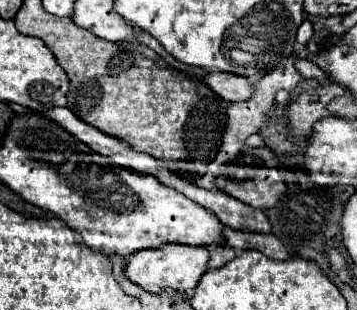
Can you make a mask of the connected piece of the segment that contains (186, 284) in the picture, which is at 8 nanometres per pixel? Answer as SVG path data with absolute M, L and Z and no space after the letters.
M165 244L165 248L159 250L141 250L125 260L123 274L139 288L159 294L165 290L177 290L177 292L189 292L199 284L199 278L207 270L209 250L207 248L189 248L183 244Z

